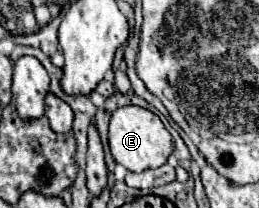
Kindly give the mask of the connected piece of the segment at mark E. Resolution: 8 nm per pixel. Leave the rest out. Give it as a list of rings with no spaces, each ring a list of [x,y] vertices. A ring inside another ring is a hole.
[[[126,105],[112,113],[108,145],[110,145],[110,153],[116,159],[116,163],[124,165],[128,171],[134,171],[134,173],[164,165],[168,161],[168,155],[174,149],[172,135],[164,127],[160,117],[154,115],[152,111],[136,107],[136,105]]]

